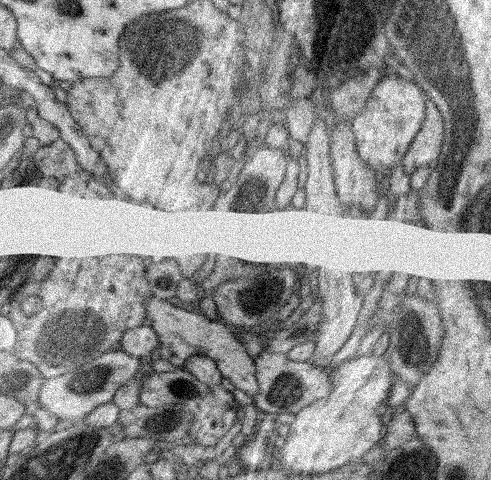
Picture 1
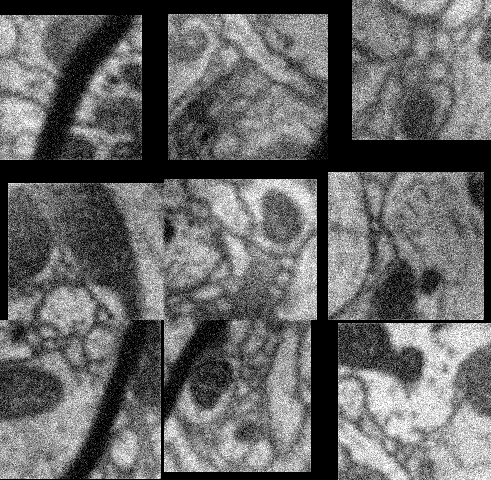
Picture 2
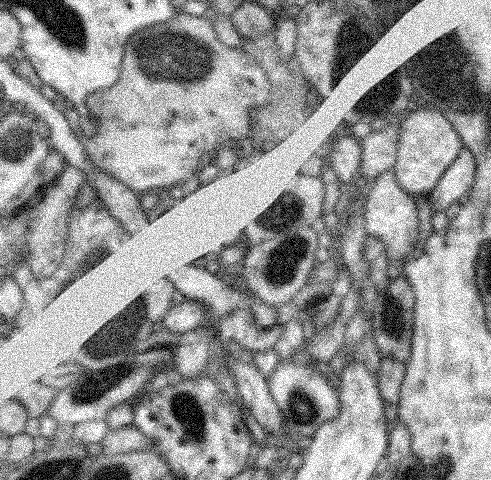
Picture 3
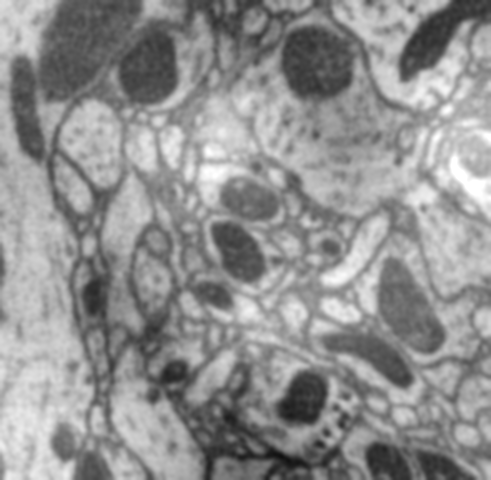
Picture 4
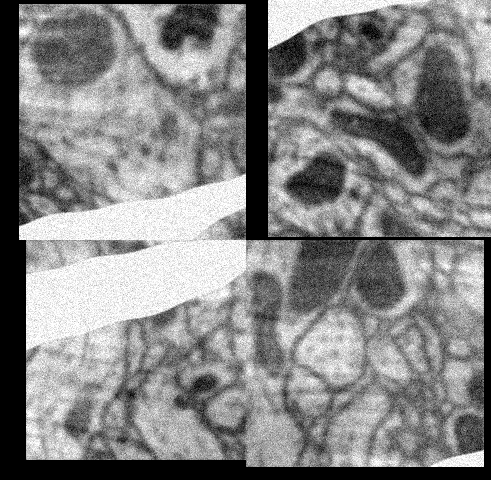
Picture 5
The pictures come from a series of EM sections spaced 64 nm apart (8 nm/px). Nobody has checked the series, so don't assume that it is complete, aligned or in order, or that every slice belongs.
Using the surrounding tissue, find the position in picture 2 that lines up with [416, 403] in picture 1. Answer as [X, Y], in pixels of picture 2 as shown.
[391, 216]

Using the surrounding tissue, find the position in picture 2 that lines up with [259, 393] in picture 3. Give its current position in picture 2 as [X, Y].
[237, 209]

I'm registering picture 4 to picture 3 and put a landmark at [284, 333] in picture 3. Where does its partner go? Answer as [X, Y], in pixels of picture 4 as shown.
[194, 301]

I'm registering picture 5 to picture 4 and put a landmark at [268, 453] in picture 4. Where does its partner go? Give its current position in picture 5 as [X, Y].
[293, 227]

